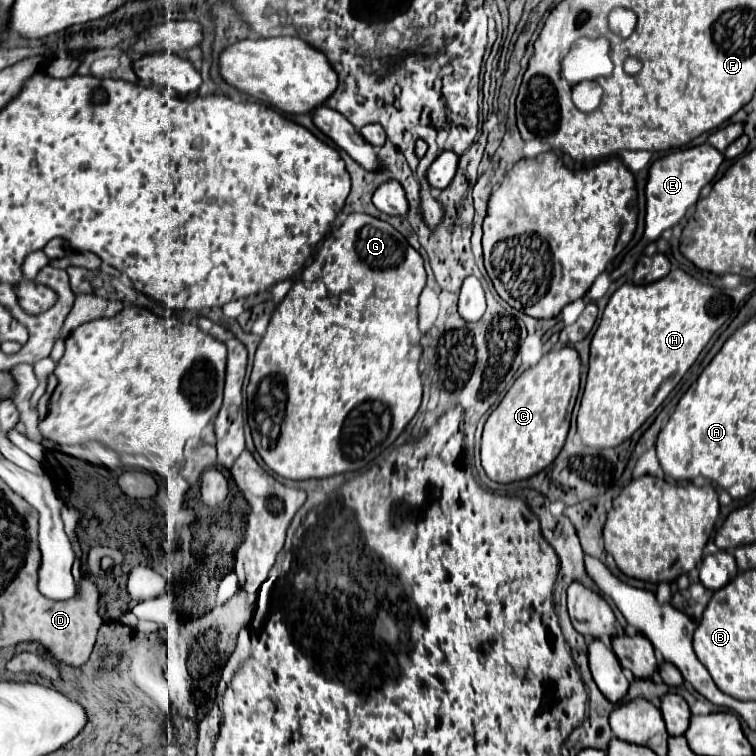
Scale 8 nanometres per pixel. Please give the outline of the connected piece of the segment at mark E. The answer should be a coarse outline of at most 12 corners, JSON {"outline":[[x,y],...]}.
{"outline":[[710,144],[652,162],[644,240],[678,224],[724,156]]}

